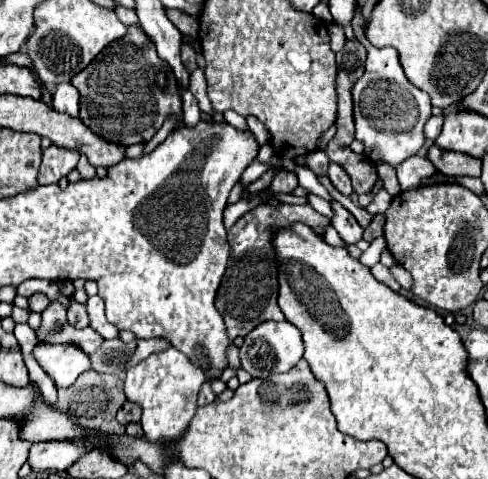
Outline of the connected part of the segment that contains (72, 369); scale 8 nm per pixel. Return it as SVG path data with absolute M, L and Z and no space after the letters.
M36 345L32 355L58 389L66 389L80 373L90 369L88 355L74 345Z

